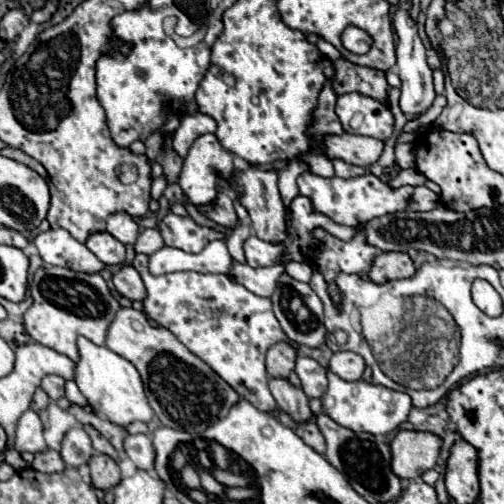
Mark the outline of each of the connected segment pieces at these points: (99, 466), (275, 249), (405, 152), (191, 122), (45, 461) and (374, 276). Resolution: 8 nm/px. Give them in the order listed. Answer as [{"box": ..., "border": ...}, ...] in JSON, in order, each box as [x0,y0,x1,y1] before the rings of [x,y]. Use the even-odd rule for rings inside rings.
[{"box":[89,454,121,490],"border":[[[103,454],[93,456],[89,460],[89,468],[91,468],[91,480],[93,480],[95,488],[109,490],[115,484],[119,484],[119,480],[121,480],[119,464],[111,456],[103,456]]]},{"box":[245,234,291,268],"border":[[[251,234],[245,240],[245,260],[249,266],[255,266],[255,268],[257,266],[271,266],[289,242],[291,242],[291,238],[287,238],[281,244],[269,244],[269,242],[259,240],[255,234]]]},{"box":[395,142,415,168],"border":[[[411,142],[395,146],[395,162],[401,168],[413,168],[415,166],[415,150],[413,150]]]},{"box":[173,112,217,156],"border":[[[197,112],[193,116],[183,116],[181,126],[173,134],[173,148],[179,156],[185,156],[189,146],[193,144],[195,138],[203,134],[213,134],[217,128],[215,120],[203,112]]]},{"box":[31,450,65,474],"border":[[[47,450],[47,452],[35,454],[35,460],[33,460],[31,466],[33,466],[35,470],[39,470],[39,472],[45,472],[45,474],[55,474],[55,472],[65,470],[63,458],[61,458],[61,454],[55,452],[55,450]]]},{"box":[369,252,415,284],"border":[[[381,252],[369,270],[369,278],[377,284],[397,278],[411,278],[415,274],[413,260],[405,252]]]}]

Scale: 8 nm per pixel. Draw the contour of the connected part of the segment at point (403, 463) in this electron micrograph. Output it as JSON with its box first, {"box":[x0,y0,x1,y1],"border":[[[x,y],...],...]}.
{"box":[391,430,443,480],"border":[[[399,430],[391,442],[391,468],[407,480],[417,478],[437,464],[443,440],[437,434],[421,430]]]}

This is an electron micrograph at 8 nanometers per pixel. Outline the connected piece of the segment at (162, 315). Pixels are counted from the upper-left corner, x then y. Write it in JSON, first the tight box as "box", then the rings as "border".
{"box":[133,254,291,412],"border":[[[137,254],[133,262],[147,288],[147,298],[143,300],[145,312],[171,330],[197,358],[207,362],[241,398],[249,400],[261,412],[277,410],[265,378],[265,352],[275,342],[291,340],[281,330],[271,300],[251,294],[225,274],[173,272],[151,276],[147,260],[147,256]]]}

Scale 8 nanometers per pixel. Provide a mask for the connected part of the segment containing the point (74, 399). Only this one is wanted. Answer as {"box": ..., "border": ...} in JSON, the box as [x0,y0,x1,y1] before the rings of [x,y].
{"box":[65,380,87,406],"border":[[[71,380],[65,384],[65,396],[67,396],[67,400],[69,400],[71,404],[77,404],[77,406],[85,406],[85,404],[87,404],[85,396],[79,392],[77,384],[71,382]]]}

